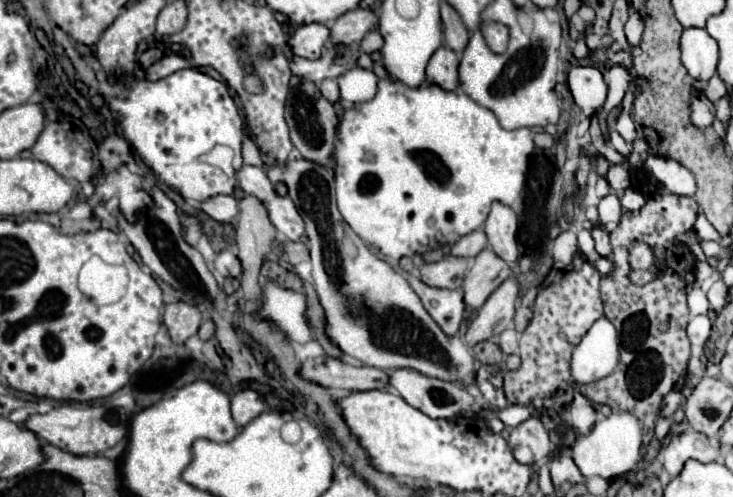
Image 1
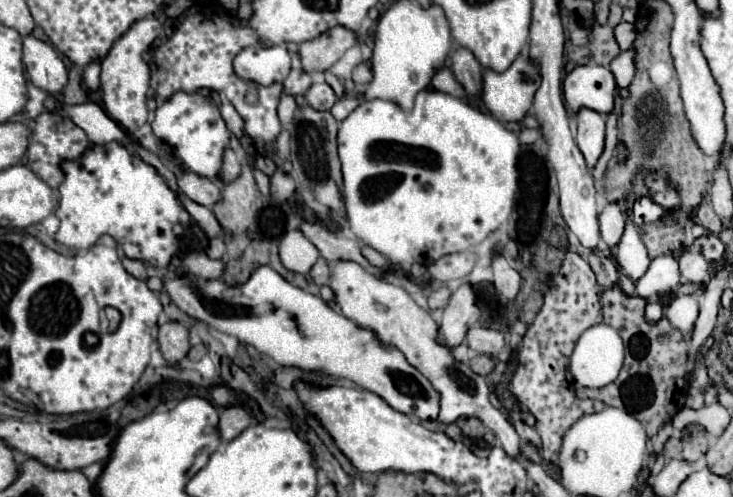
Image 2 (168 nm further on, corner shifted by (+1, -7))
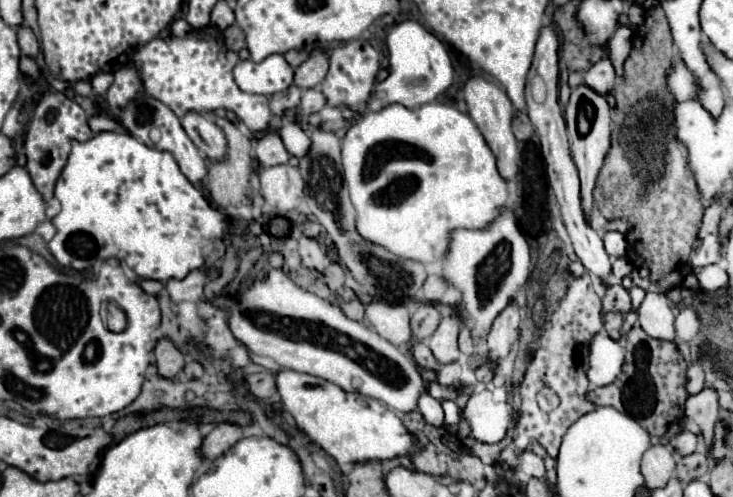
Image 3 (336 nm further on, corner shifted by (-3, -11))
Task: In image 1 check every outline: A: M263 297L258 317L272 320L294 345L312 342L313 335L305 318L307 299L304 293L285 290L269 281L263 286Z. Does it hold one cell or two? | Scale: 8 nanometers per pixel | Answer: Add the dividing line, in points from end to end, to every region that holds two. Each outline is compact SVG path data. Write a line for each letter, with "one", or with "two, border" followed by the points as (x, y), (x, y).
A: one

